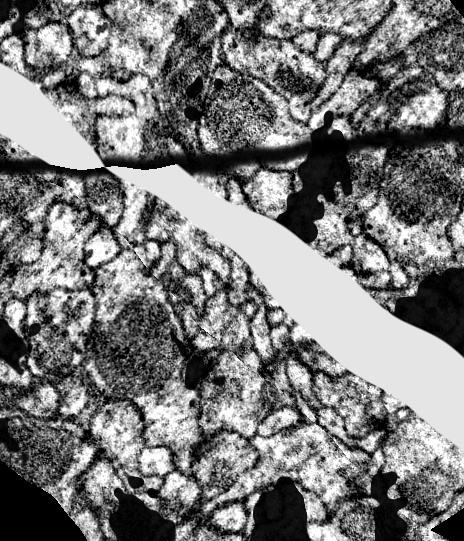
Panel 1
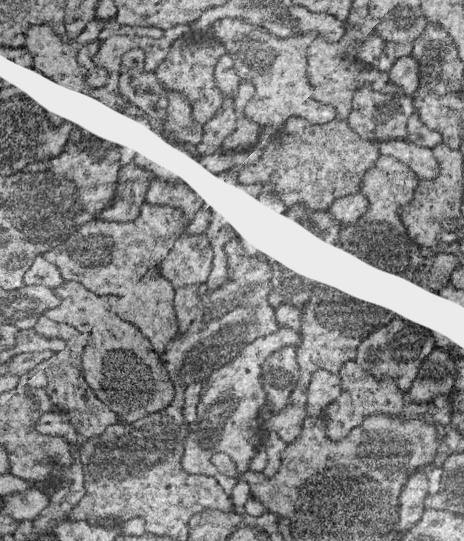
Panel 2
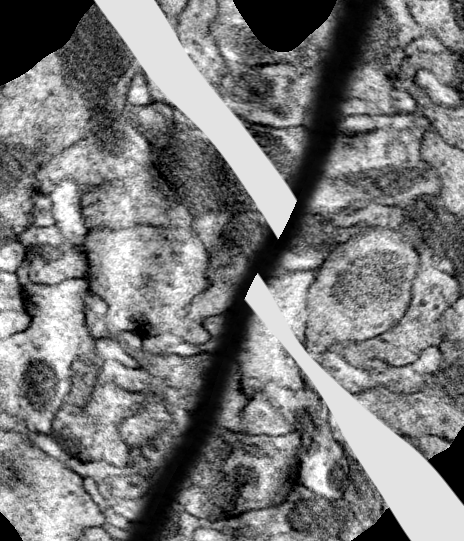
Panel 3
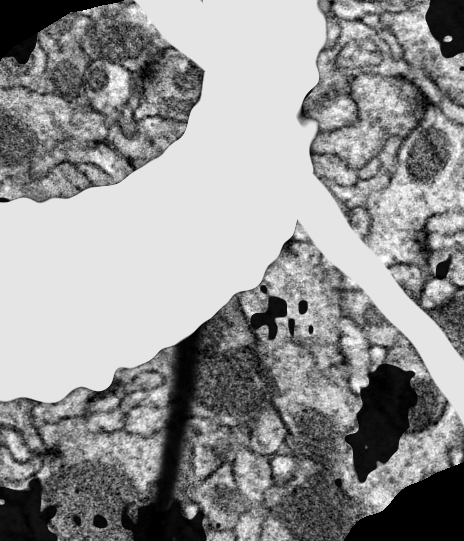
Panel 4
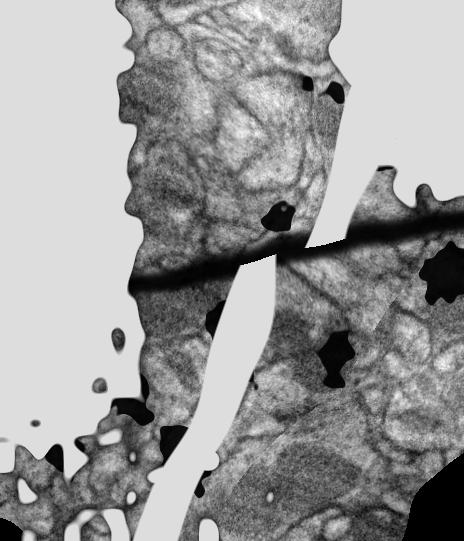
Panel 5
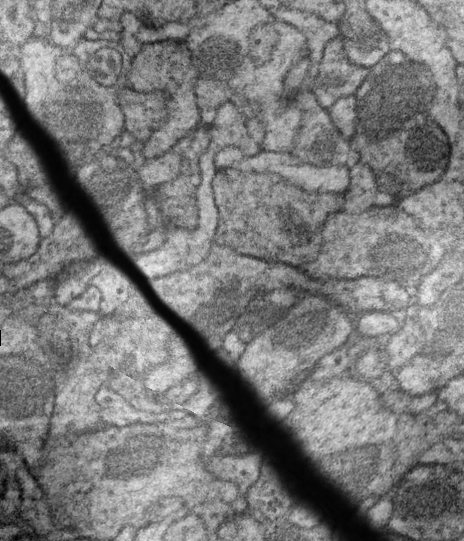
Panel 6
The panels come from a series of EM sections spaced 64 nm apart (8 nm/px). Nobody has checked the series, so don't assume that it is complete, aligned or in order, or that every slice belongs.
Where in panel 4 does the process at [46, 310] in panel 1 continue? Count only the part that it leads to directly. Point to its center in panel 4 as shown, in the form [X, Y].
[210, 446]

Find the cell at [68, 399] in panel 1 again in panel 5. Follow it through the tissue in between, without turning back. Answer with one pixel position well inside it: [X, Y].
[411, 338]

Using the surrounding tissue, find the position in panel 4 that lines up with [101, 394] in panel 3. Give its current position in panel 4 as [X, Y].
[363, 149]

